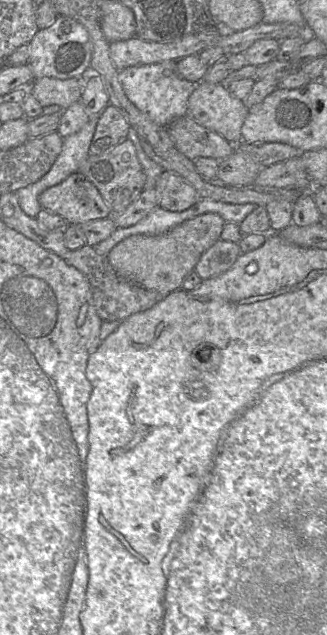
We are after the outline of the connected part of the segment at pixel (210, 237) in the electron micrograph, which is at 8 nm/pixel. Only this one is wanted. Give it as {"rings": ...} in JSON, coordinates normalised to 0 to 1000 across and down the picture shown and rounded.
{"rings":[[[624,335],[483,372],[388,373],[336,394],[327,408],[370,439],[450,457],[514,463],[554,454],[563,438],[593,425],[615,402],[673,376],[685,353],[673,339]]]}

